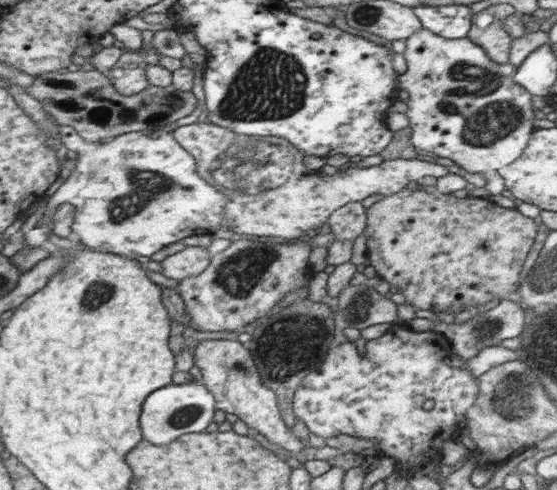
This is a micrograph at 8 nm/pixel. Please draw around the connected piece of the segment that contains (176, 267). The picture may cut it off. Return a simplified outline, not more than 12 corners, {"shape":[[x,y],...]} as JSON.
{"shape":[[187,246],[160,262],[162,274],[182,279],[210,264],[206,247]]}

